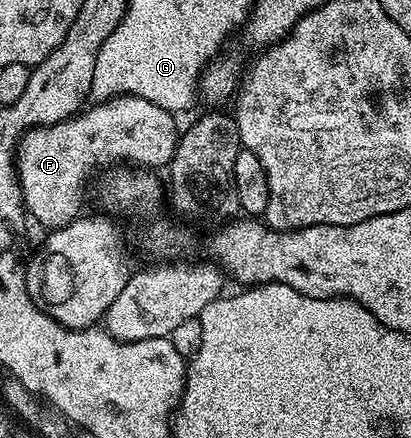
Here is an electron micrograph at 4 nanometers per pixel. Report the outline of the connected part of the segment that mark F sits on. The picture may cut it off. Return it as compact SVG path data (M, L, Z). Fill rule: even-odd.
M115 95L104 103L93 102L87 109L61 123L32 128L21 135L16 149L16 176L20 179L25 212L31 218L33 215L44 229L65 227L81 214L84 190L87 189L96 167L102 166L103 163L115 164L117 161L145 169L157 169L156 167L160 166L163 168L168 165L175 155L176 146L180 144L182 134L181 128L176 128L176 119L177 116L173 112L162 109L162 105L154 105L154 101L146 101L133 95Z

